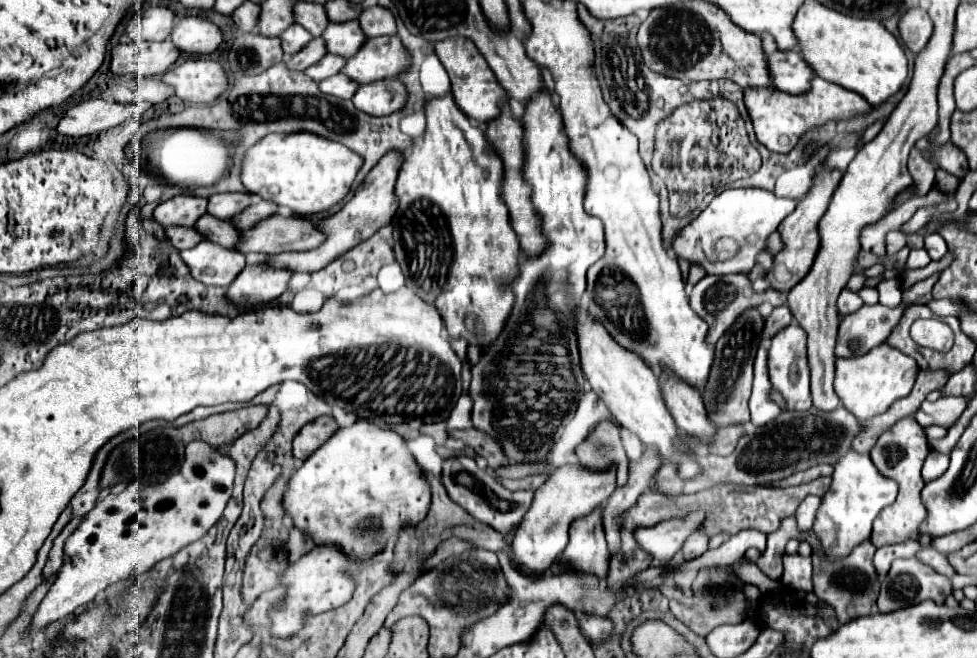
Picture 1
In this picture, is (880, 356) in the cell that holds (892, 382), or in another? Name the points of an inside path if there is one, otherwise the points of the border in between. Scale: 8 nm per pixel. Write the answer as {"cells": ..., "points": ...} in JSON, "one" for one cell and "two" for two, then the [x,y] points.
{"cells":"one","points":[[883,377]]}

